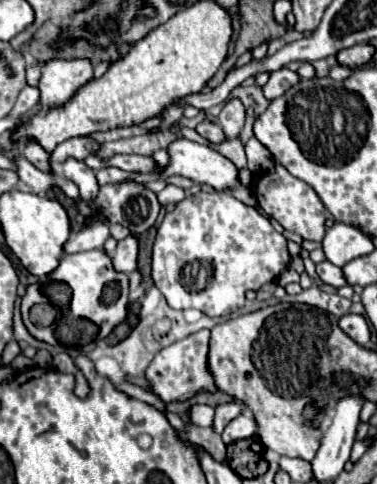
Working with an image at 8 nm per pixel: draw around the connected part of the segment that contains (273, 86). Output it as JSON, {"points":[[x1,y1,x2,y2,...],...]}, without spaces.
{"points":[[279,69,279,71,271,73,269,81,263,85,263,95,267,101,273,101,275,97,283,95,291,85,295,85,297,81,299,81,299,75,295,71]]}

